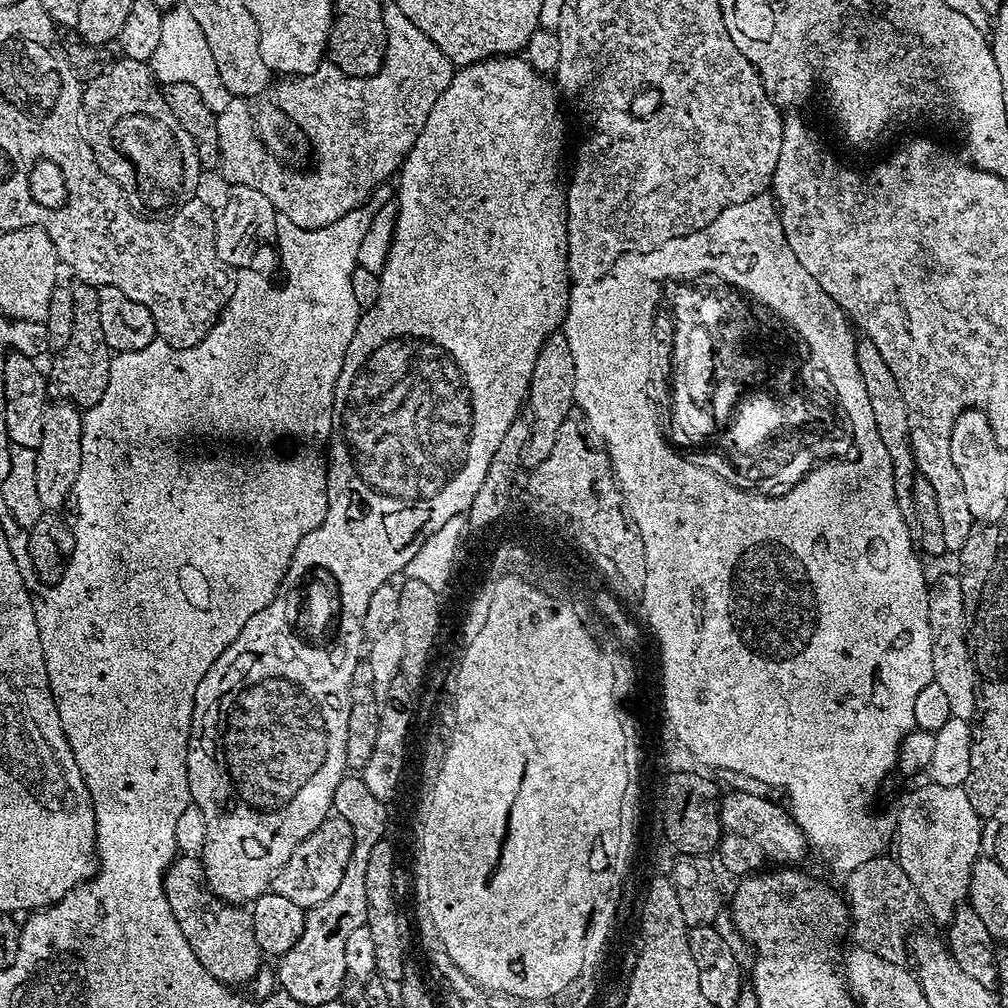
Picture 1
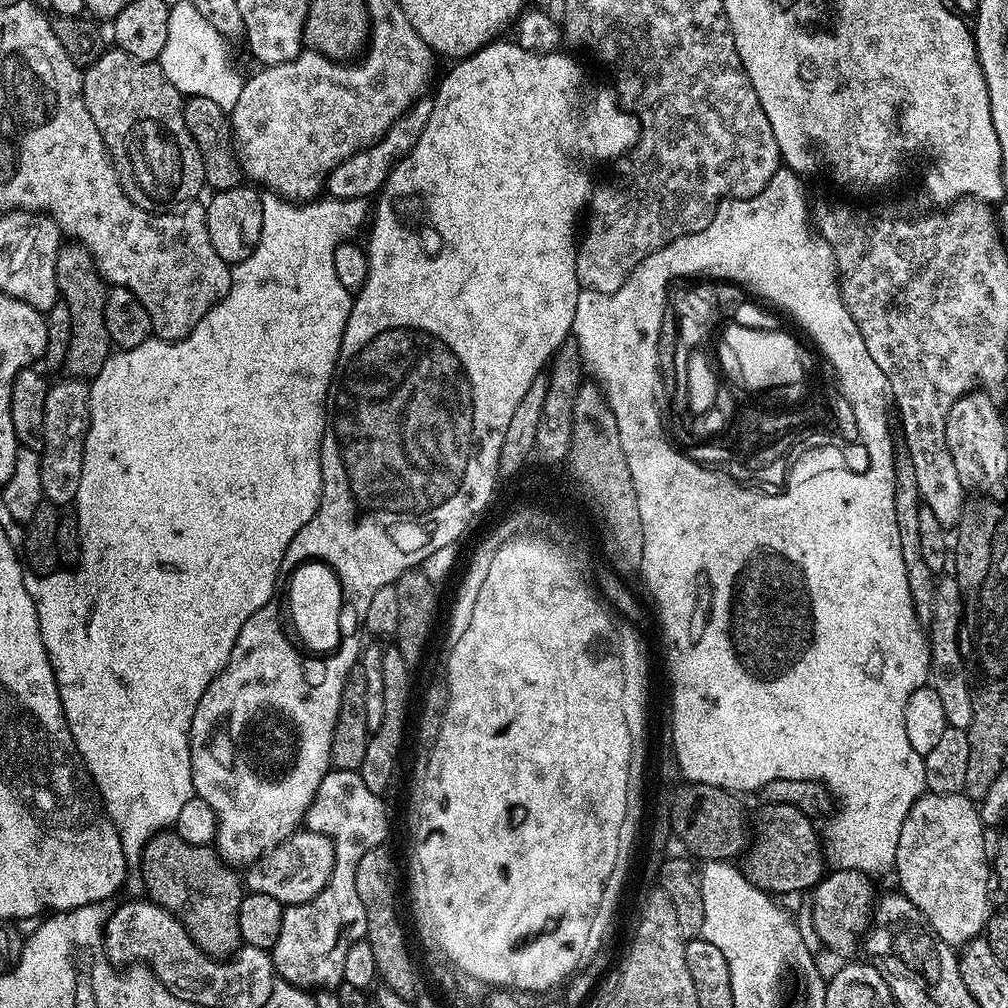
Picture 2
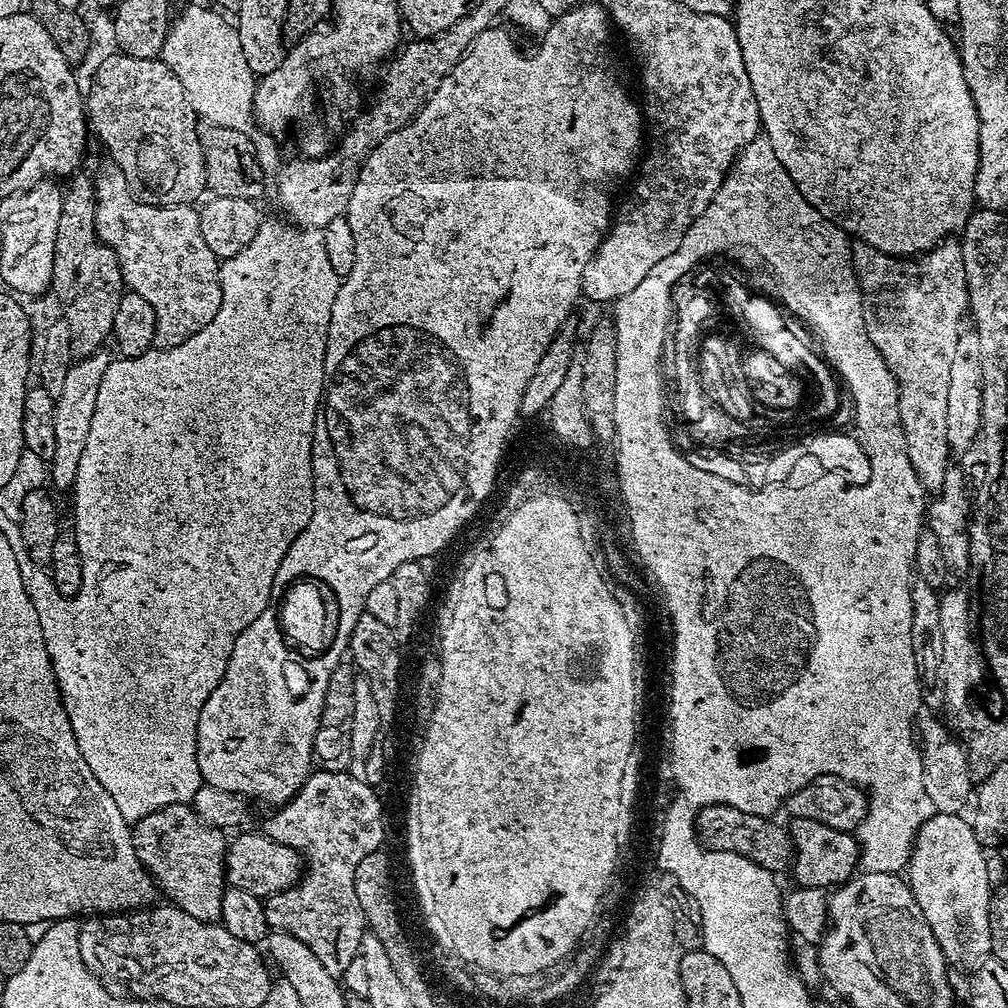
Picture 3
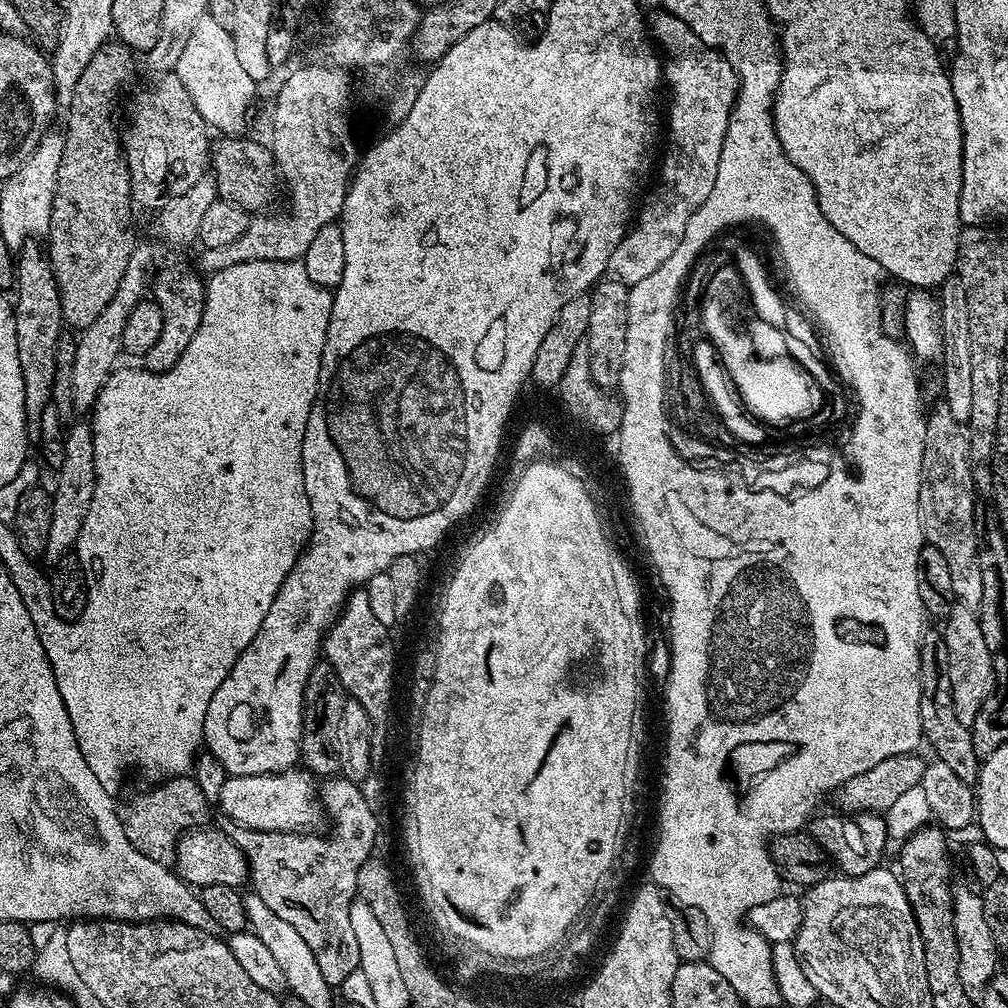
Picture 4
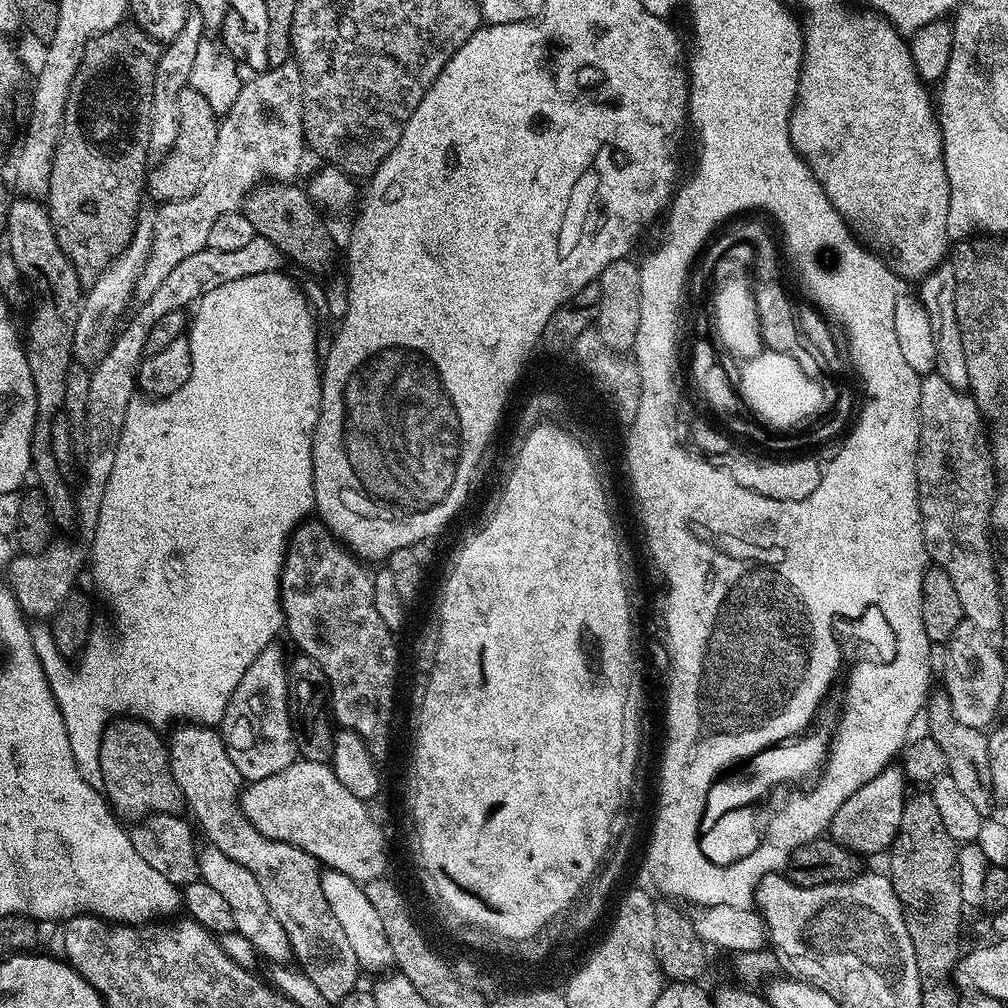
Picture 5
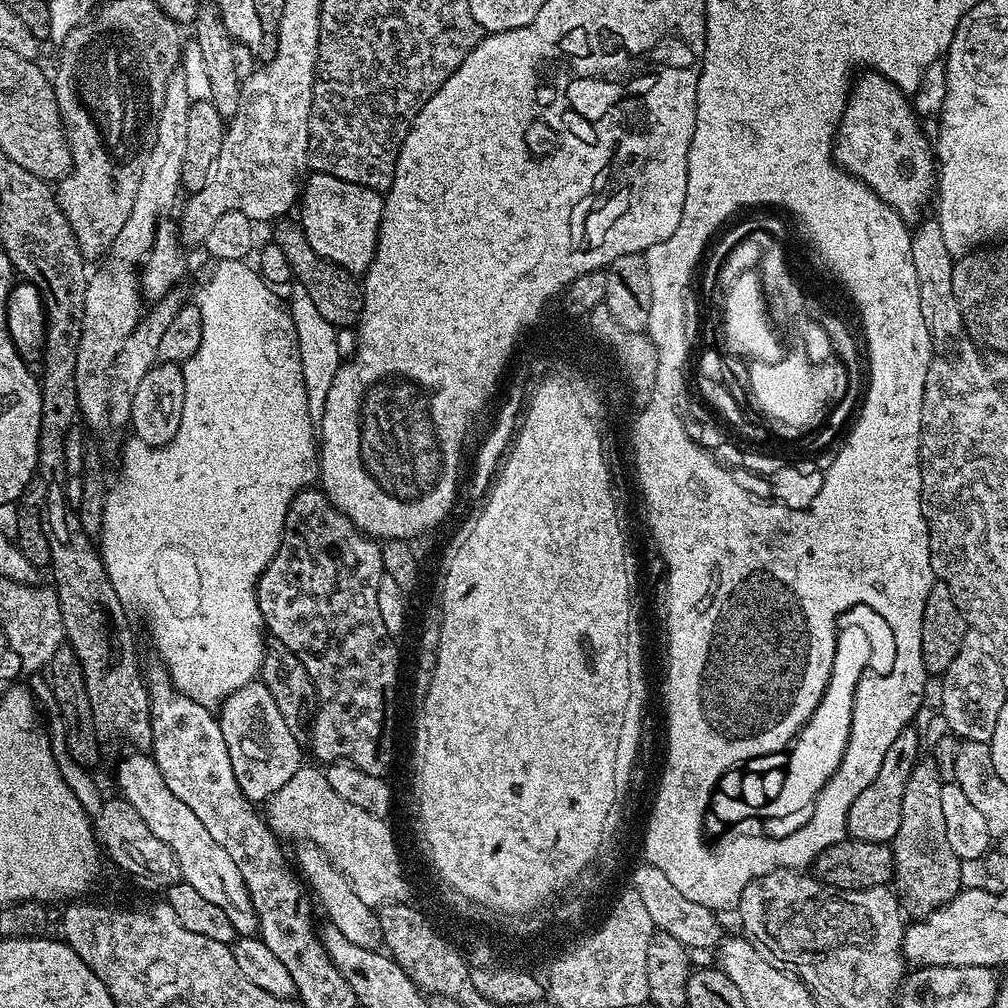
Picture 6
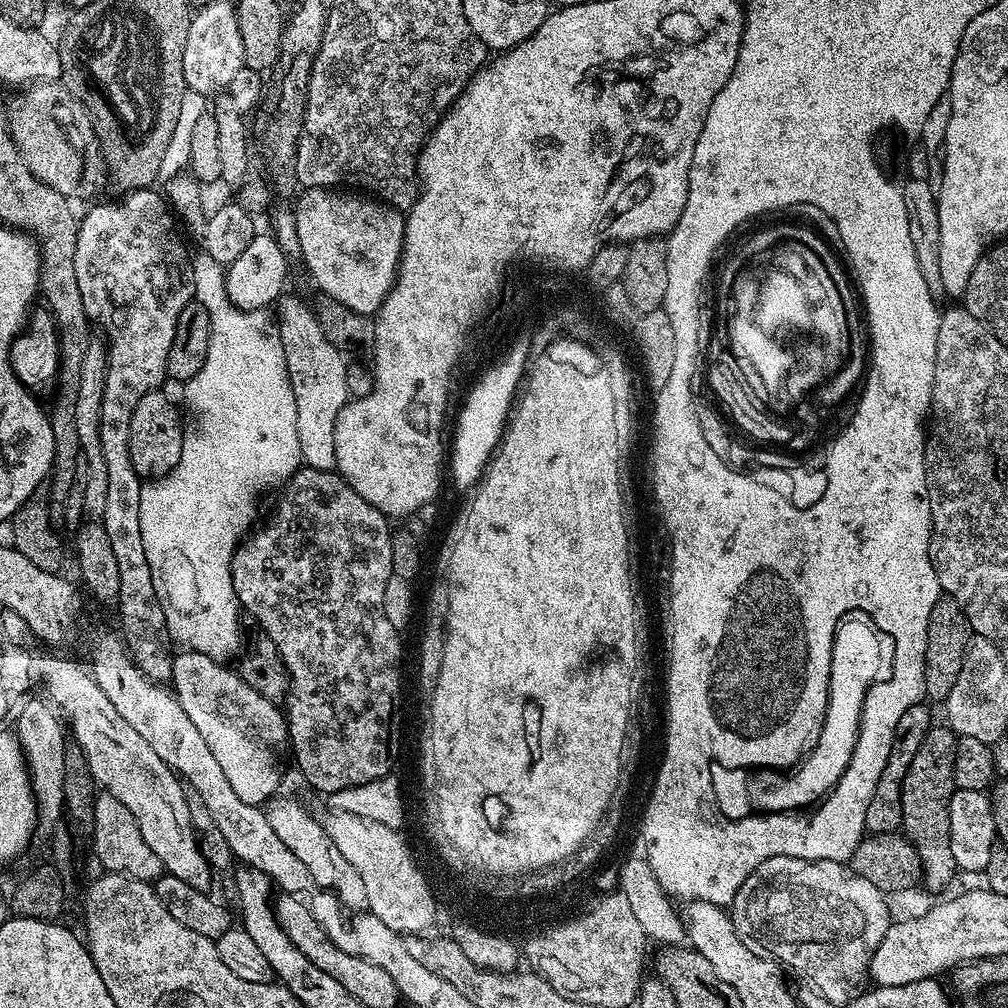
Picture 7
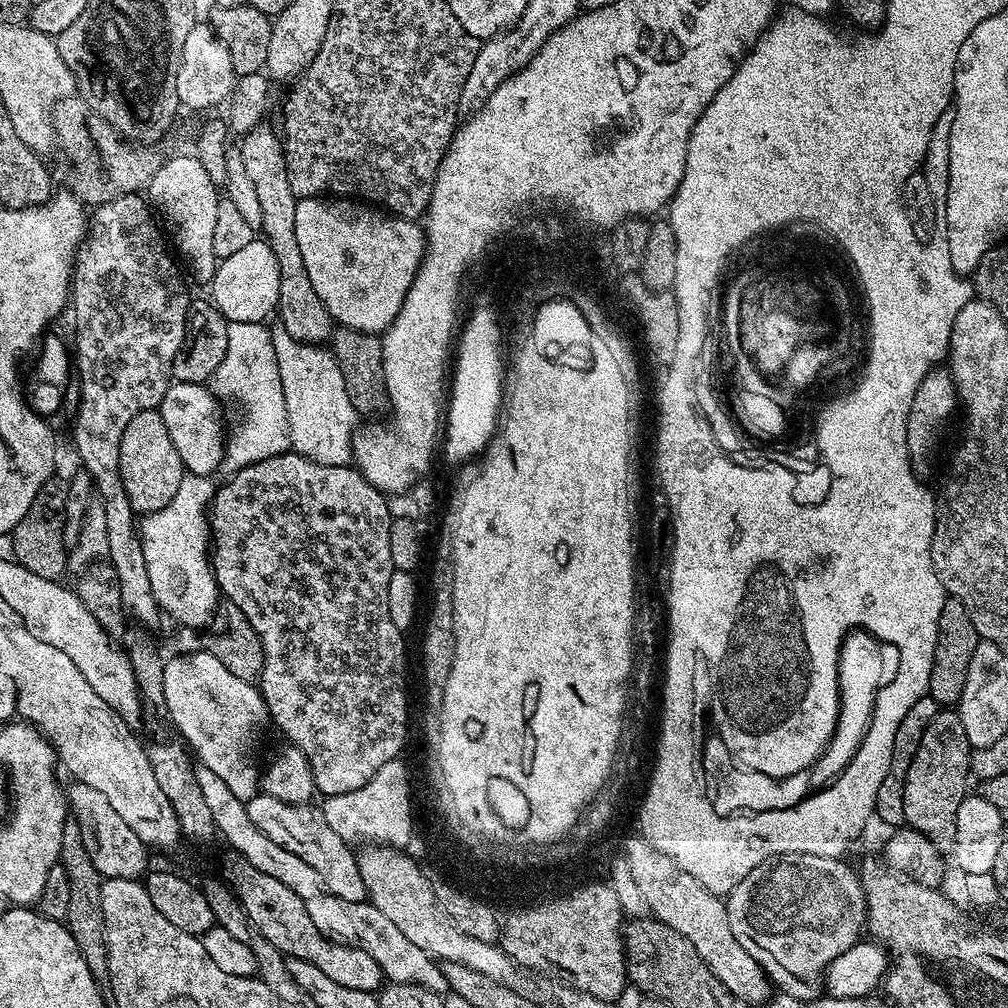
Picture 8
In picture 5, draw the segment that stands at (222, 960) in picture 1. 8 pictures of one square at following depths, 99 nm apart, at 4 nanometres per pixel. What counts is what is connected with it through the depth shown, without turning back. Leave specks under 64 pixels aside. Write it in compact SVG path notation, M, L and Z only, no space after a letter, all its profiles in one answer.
M116 718L104 727L104 733L100 739L98 775L100 775L99 783L102 785L103 795L121 821L139 822L153 814L176 814L181 811L179 808L185 807L182 790L174 782L174 774L170 770L165 737L144 720Z

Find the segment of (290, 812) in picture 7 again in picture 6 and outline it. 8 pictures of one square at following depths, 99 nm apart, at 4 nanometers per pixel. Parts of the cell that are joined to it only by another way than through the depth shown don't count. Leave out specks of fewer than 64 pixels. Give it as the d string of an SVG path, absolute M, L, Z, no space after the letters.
M304 842L297 848L300 849L296 852L296 860L294 859L295 867L299 869L302 876L302 871L304 871L303 879L306 881L307 887L311 889L314 896L314 891L316 891L315 899L317 901L320 899L324 903L324 912L328 915L327 923L331 927L342 930L346 942L354 942L354 946L363 948L379 949L383 945L384 939L377 909L366 906L366 902L362 902L362 898L358 898L351 882L337 870L331 858L317 844Z

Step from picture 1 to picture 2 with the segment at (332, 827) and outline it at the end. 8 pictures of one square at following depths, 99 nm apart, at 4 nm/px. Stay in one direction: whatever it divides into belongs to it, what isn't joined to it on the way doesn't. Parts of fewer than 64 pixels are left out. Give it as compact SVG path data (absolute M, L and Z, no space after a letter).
M297 830L268 853L261 856L255 864L247 869L246 888L248 892L270 894L270 898L278 898L282 905L305 904L319 894L326 882L330 882L330 874L334 870L334 846L329 836L317 832Z

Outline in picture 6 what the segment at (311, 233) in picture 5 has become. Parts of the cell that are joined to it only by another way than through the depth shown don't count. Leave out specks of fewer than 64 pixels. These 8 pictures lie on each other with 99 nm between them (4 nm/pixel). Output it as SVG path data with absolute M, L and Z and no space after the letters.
M281 223L274 236L275 243L279 244L289 259L289 265L292 267L291 275L302 286L306 286L307 293L310 294L311 301L318 306L318 311L326 318L327 322L332 324L337 330L343 330L351 326L359 325L360 312L364 309L364 298L362 288L359 283L354 281L353 273L344 268L338 268L336 265L324 260L306 242L304 232L295 223Z

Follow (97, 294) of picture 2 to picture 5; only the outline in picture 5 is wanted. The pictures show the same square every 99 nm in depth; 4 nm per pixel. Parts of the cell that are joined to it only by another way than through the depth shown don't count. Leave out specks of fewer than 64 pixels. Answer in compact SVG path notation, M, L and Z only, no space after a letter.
M135 22L119 24L84 43L80 65L70 82L60 140L52 159L46 207L58 246L62 246L84 286L93 284L112 260L122 254L135 232L141 213L140 194L145 193L150 164L150 104L161 49L161 41L150 38Z

